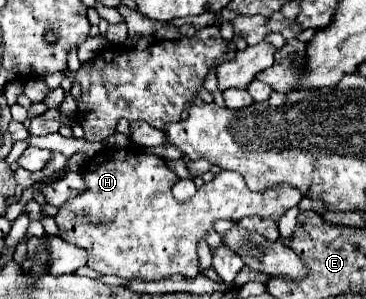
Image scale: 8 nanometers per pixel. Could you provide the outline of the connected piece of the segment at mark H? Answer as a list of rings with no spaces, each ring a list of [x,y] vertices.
[[[105,147],[101,153],[97,153],[85,163],[81,175],[87,185],[85,191],[69,199],[63,207],[59,207],[59,213],[55,215],[59,237],[65,239],[67,243],[85,249],[89,253],[87,267],[91,267],[93,271],[101,275],[117,275],[123,279],[143,277],[147,281],[155,281],[161,277],[169,277],[173,273],[195,277],[199,275],[197,243],[199,239],[205,237],[207,229],[213,227],[215,219],[239,221],[247,215],[249,217],[259,215],[277,221],[287,209],[295,207],[303,199],[301,191],[287,183],[269,187],[265,191],[249,191],[245,187],[243,175],[235,171],[221,171],[219,175],[215,175],[213,181],[205,183],[189,201],[179,203],[171,193],[171,187],[177,183],[177,175],[165,165],[165,161],[153,153],[145,153],[129,147],[127,149]]]

